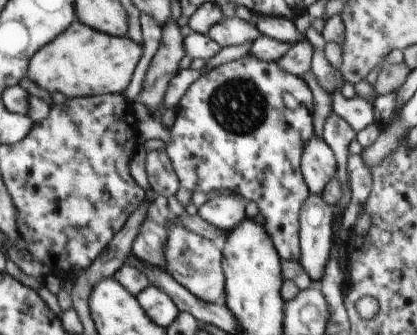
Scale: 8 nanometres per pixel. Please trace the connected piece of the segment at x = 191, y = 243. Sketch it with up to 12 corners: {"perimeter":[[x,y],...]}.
{"perimeter":[[169,219],[168,275],[204,303],[224,299],[220,248]]}

